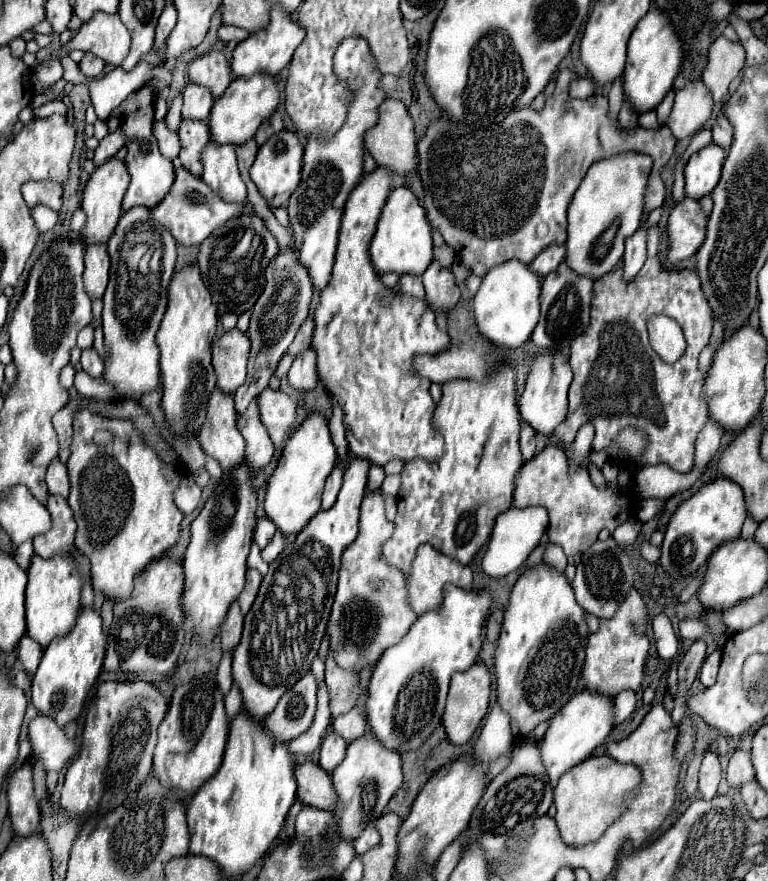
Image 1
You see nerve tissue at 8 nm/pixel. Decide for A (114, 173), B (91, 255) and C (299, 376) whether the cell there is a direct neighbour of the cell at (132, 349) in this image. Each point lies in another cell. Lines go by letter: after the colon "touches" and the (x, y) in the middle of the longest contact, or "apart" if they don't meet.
A: touches (114, 228)
B: touches (108, 270)
C: apart

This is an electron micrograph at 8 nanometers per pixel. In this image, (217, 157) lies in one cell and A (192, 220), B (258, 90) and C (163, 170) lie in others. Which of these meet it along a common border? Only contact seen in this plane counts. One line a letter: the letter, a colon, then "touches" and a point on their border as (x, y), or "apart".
A: touches (218, 194)
B: touches (222, 144)
C: apart

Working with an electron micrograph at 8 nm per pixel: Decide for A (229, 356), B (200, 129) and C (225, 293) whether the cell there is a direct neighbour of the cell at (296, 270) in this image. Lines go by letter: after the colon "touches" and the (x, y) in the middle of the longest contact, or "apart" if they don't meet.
A: touches (247, 362)
B: apart
C: touches (264, 280)

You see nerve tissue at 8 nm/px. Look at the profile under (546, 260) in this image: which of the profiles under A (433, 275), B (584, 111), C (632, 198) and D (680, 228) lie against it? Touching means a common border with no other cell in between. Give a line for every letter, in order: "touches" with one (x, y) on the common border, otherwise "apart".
A: apart
B: touches (545, 247)
C: touches (565, 251)
D: apart

